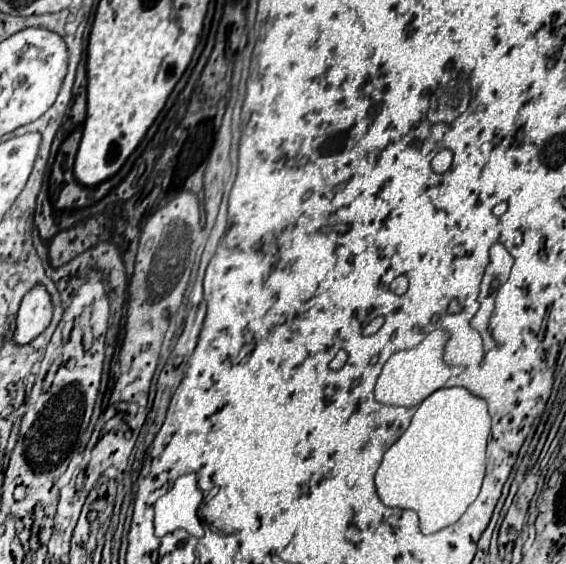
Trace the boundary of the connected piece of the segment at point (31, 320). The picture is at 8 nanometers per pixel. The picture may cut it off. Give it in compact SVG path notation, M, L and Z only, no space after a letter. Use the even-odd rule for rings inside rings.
M34 286L20 304L16 314L16 330L14 330L14 344L30 344L36 336L40 336L52 318L52 302L50 294L44 286Z

